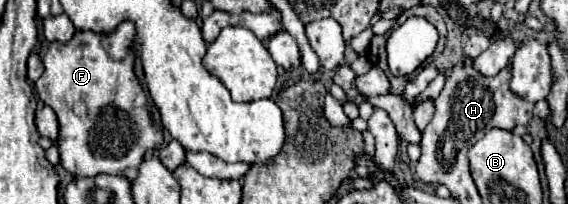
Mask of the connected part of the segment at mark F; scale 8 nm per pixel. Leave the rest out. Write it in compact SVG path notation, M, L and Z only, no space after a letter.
M124 20L116 26L114 32L110 34L96 34L96 32L76 32L72 36L70 42L44 42L40 44L38 48L38 54L44 62L44 74L34 82L34 88L36 88L36 94L40 96L40 100L44 104L48 104L56 116L58 116L58 122L60 122L60 136L58 136L58 148L60 148L60 164L64 166L66 172L70 174L76 174L76 176L98 176L102 172L106 174L118 174L118 176L126 176L129 181L133 182L136 178L136 172L138 172L138 166L140 166L140 160L144 160L144 154L148 150L154 150L158 148L162 142L164 142L164 134L162 134L162 128L156 124L154 120L154 114L150 112L150 104L148 104L148 98L146 98L146 92L142 90L136 74L134 74L134 64L136 64L136 54L134 54L134 38L136 38L136 26L130 22L130 20Z

